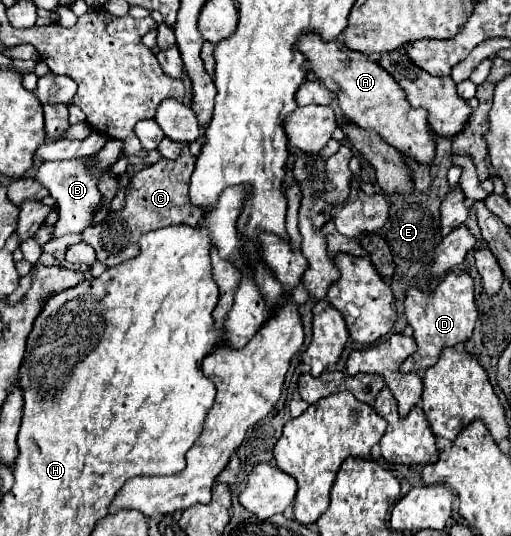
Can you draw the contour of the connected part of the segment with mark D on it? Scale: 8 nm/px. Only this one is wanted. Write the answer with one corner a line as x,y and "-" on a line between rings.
460,269
446,273
440,285
436,285
436,289
426,289
426,291
420,291
416,287
408,289
404,307
406,307
406,319
414,329
414,341
418,349
402,363
400,367
402,373
416,373
436,365
440,351
444,347
454,347
458,343
468,341
468,337
472,337
472,329
478,319
474,303
474,281
468,273

